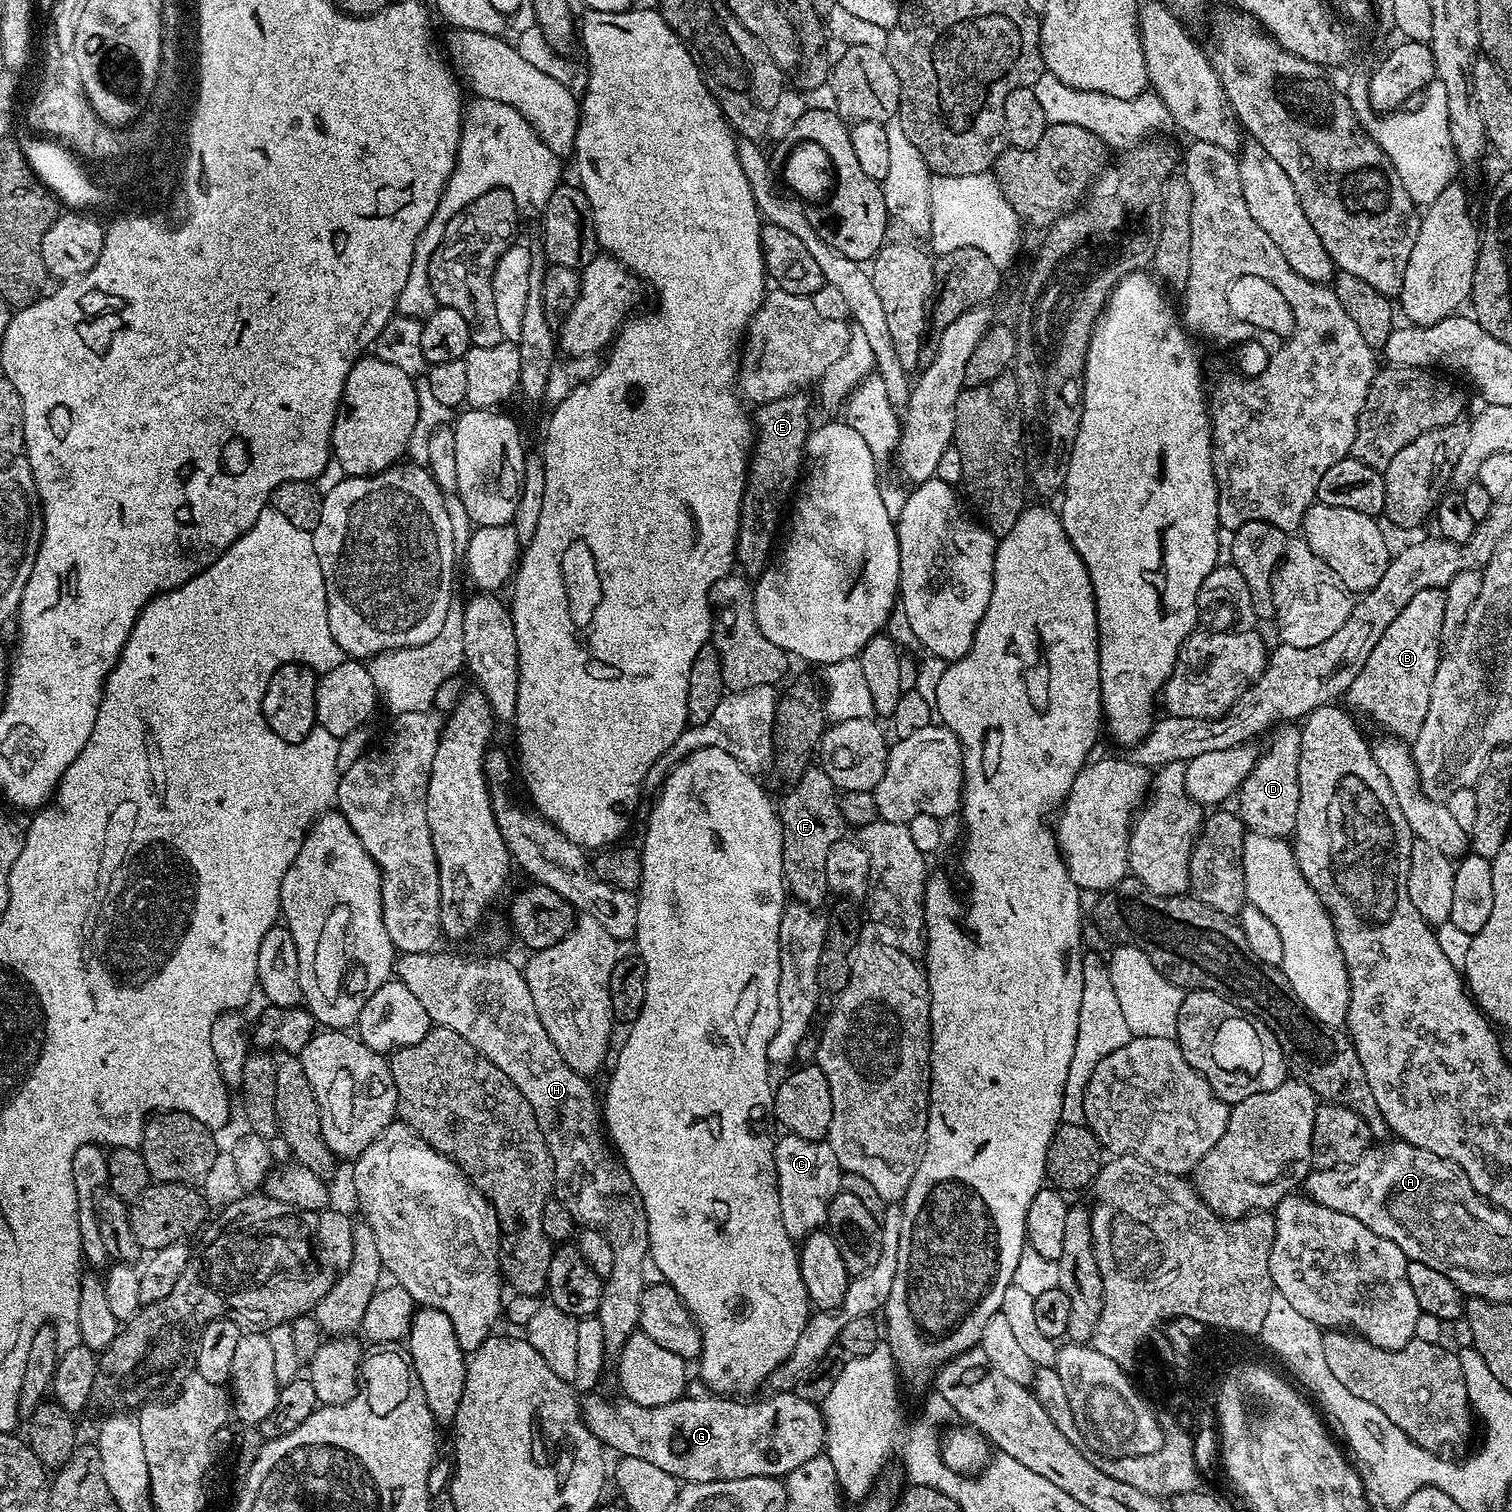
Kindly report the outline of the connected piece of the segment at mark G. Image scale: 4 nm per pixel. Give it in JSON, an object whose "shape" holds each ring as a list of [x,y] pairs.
{"shape":[[[787,1390],[781,1396],[774,1397],[773,1400],[756,1400],[753,1404],[736,1404],[740,1402],[732,1398],[708,1398],[712,1400],[688,1399],[672,1400],[669,1404],[654,1406],[653,1408],[638,1406],[633,1400],[626,1399],[621,1399],[619,1401],[620,1404],[607,1404],[604,1400],[588,1400],[585,1404],[582,1404],[583,1426],[605,1449],[613,1448],[616,1454],[620,1456],[640,1458],[642,1462],[650,1462],[650,1466],[658,1466],[658,1470],[666,1470],[666,1474],[675,1476],[677,1481],[690,1484],[705,1484],[715,1480],[745,1480],[755,1476],[784,1478],[788,1473],[795,1470],[796,1467],[802,1466],[808,1460],[821,1455],[822,1449],[825,1447],[825,1423],[821,1415],[821,1409],[813,1401],[803,1400],[796,1396],[796,1393],[792,1390]]]}

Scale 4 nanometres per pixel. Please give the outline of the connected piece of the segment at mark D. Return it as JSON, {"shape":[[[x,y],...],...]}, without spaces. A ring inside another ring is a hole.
{"shape":[[[1272,748],[1267,755],[1261,755],[1243,783],[1239,796],[1241,808],[1248,810],[1244,814],[1244,820],[1254,831],[1266,832],[1270,836],[1295,833],[1301,798],[1299,755],[1288,748]]]}

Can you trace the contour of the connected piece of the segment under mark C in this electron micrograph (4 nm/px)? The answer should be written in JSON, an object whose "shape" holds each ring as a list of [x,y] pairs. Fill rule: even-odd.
{"shape":[[[787,1134],[781,1135],[781,1137],[777,1144],[775,1141],[772,1148],[772,1166],[776,1177],[776,1205],[780,1211],[780,1227],[783,1235],[789,1241],[800,1242],[805,1236],[817,1231],[827,1221],[828,1206],[841,1191],[840,1175],[842,1169],[834,1158],[828,1143],[819,1140],[803,1140]]]}

